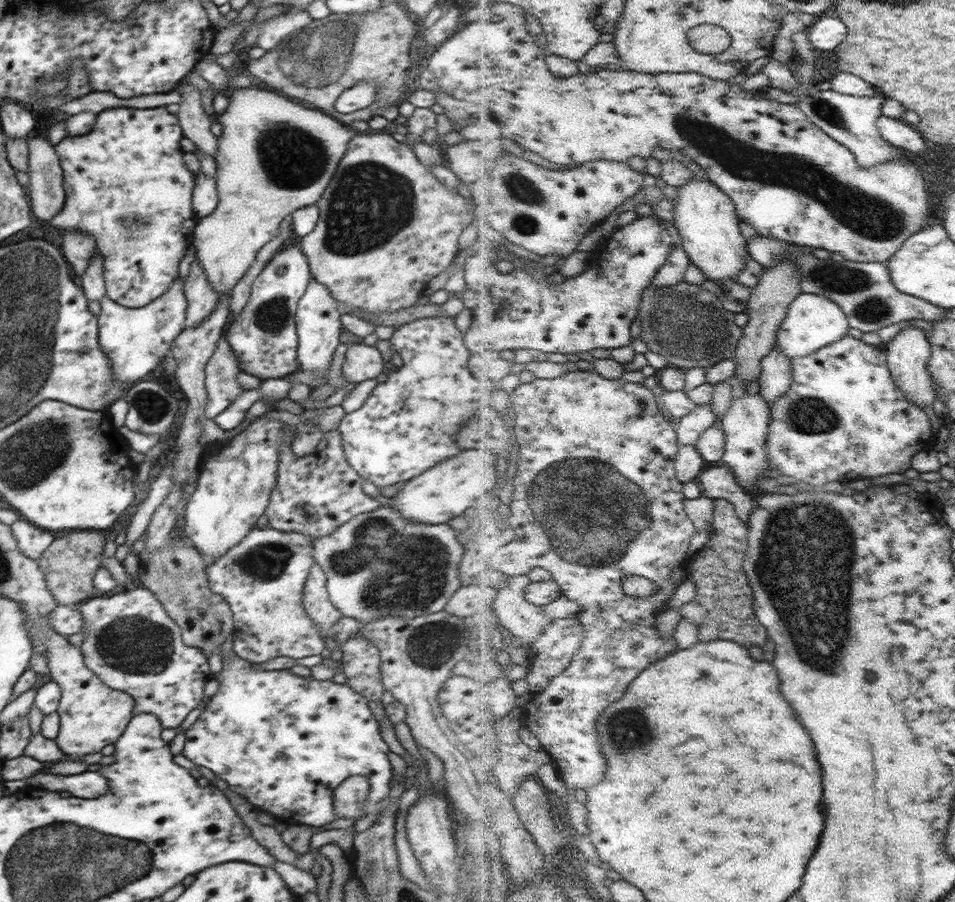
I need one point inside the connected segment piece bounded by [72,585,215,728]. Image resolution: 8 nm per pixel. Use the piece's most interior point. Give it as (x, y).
(131, 643)

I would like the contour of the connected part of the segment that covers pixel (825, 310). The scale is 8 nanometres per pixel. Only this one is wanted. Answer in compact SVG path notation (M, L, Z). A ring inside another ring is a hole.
M813 293L802 294L790 309L786 322L778 331L777 348L784 350L788 358L800 358L810 356L829 344L840 342L850 332L850 318L834 300L829 297L814 295Z

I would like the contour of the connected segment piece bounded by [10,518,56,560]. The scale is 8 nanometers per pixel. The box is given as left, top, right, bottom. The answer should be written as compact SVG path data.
M24 518L11 524L10 529L18 541L18 547L20 547L22 554L34 560L38 560L42 556L42 553L56 537L55 534L38 528Z

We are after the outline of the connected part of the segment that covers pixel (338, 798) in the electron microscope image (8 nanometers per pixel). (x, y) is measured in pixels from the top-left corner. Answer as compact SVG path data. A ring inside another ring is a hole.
M352 776L344 780L334 791L334 811L338 818L354 818L366 816L366 802L370 796L368 780L362 776Z

